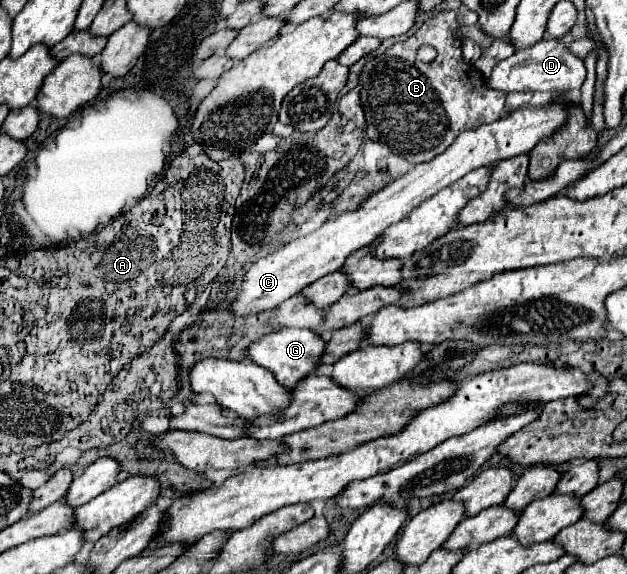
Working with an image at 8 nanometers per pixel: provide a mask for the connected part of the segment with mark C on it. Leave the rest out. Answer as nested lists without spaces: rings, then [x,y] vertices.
[[[541,105],[517,109],[501,121],[481,125],[479,129],[471,129],[469,133],[461,133],[461,137],[457,137],[457,141],[445,153],[437,155],[429,163],[417,165],[415,169],[391,181],[385,189],[377,191],[377,195],[369,197],[369,201],[365,201],[365,205],[361,205],[357,213],[343,213],[341,217],[331,217],[307,237],[299,237],[287,243],[285,247],[255,259],[247,269],[241,291],[229,305],[229,311],[245,317],[251,313],[275,309],[285,299],[297,295],[303,287],[311,285],[323,275],[337,271],[341,267],[341,261],[345,261],[349,253],[369,245],[369,241],[373,241],[373,237],[377,237],[381,229],[387,229],[389,225],[393,225],[393,221],[401,221],[401,217],[405,217],[405,213],[421,205],[421,201],[433,197],[435,193],[449,187],[469,171],[475,171],[479,167],[491,167],[501,159],[529,153],[529,149],[533,149],[533,145],[537,145],[541,137],[549,137],[549,133],[557,131],[563,123],[565,109],[561,109],[561,105]]]

